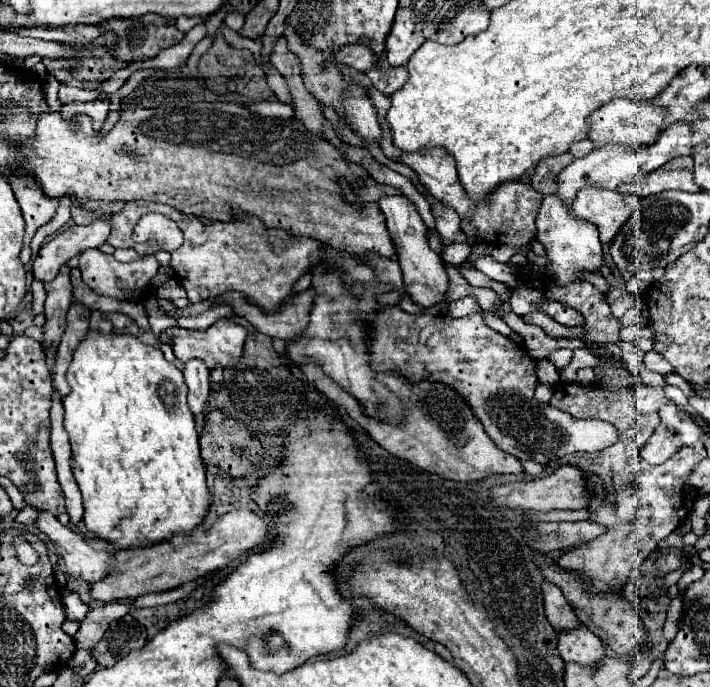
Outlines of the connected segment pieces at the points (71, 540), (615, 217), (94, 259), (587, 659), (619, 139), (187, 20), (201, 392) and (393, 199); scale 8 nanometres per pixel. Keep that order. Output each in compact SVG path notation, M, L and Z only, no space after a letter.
M38 510L36 526L54 544L56 554L62 556L68 576L80 578L80 580L86 580L86 582L96 582L96 580L104 578L106 566L112 558L110 554L96 552L92 546L88 546L82 540L80 534L76 534L68 526L62 526L56 520L56 516L52 516L50 512Z
M586 186L576 194L572 212L578 220L586 220L598 228L602 244L610 244L626 218L638 210L638 206L640 198L636 196L602 190L598 186Z
M90 248L86 252L80 254L80 272L82 272L82 280L96 292L102 296L110 296L110 298L118 298L118 300L140 300L146 292L148 292L148 282L152 280L152 276L158 272L158 262L156 258L150 256L142 256L136 262L124 264L114 260L114 256L110 254L102 254L96 248Z
M582 624L574 634L558 634L558 650L564 662L576 662L580 666L596 666L606 656L602 640Z
M620 98L620 100L608 102L606 106L592 112L588 122L590 122L588 140L594 142L594 148L602 148L606 144L622 144L630 150L642 150L656 142L656 138L660 134L660 124L662 124L662 110L658 110L650 102L640 106L636 102Z
M181 16L176 20L176 27L186 33L190 29L192 29L194 26L204 23L207 17L186 17L186 16Z
M190 360L186 362L184 368L184 378L188 384L188 404L194 416L200 416L206 408L208 396L210 396L210 370L206 368L206 364L198 362L198 360Z
M386 196L380 200L380 210L386 216L386 226L394 238L396 256L404 276L404 290L408 292L412 302L422 308L432 308L434 304L444 302L448 292L448 274L444 270L442 258L428 246L426 224L422 222L412 200L408 200L406 196Z

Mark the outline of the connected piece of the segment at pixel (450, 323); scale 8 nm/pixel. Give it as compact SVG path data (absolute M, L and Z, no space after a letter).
M398 306L382 308L370 332L370 358L376 372L396 374L408 382L432 380L454 388L472 408L492 442L516 456L550 464L572 452L600 452L618 438L614 426L602 420L578 420L554 408L540 406L534 398L536 366L526 348L492 330L482 314L466 318L412 316Z

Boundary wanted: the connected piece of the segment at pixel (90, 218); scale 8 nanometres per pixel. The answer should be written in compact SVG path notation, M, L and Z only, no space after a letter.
M74 196L70 197L72 206L71 206L71 218L78 224L78 226L88 226L88 224L92 224L96 217L95 212L88 212L86 209L82 208L80 204L78 204L76 198Z

